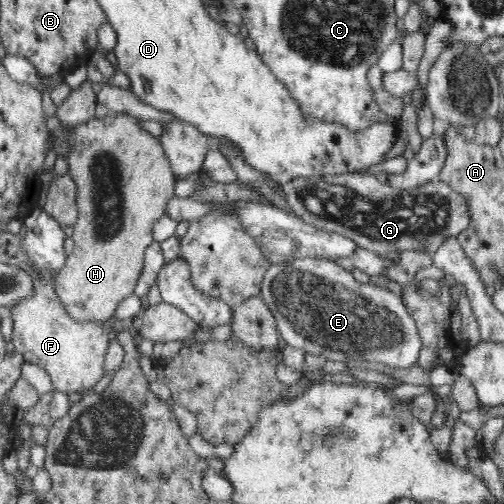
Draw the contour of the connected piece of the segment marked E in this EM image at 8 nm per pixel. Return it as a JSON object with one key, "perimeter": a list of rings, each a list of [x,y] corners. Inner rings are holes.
{"perimeter":[[[294,258],[272,265],[263,275],[260,296],[274,315],[283,345],[320,355],[326,360],[393,362],[414,366],[422,348],[416,321],[394,292],[369,283],[359,283],[326,258]]]}

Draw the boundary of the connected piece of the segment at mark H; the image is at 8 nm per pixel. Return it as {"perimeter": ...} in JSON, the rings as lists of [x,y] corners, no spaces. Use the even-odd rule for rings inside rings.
{"perimeter":[[[109,113],[106,118],[91,119],[89,122],[82,123],[80,125],[74,126],[70,132],[65,132],[63,124],[59,121],[57,117],[47,118],[47,126],[50,134],[56,133],[60,137],[70,137],[71,140],[71,151],[67,156],[68,161],[68,173],[70,173],[70,178],[74,181],[75,186],[75,201],[78,209],[77,219],[73,226],[73,235],[74,248],[73,252],[67,256],[65,266],[54,276],[54,292],[58,295],[59,304],[64,305],[66,313],[70,315],[76,321],[94,321],[101,323],[103,325],[109,326],[110,323],[113,323],[115,312],[117,306],[121,304],[124,298],[129,297],[140,278],[140,273],[143,272],[144,265],[144,252],[146,248],[150,246],[150,243],[153,242],[153,224],[162,218],[165,215],[166,204],[168,200],[174,196],[174,182],[176,182],[173,177],[173,172],[162,148],[162,143],[158,141],[154,136],[150,136],[146,130],[139,128],[139,120],[128,114],[116,114]]]}

